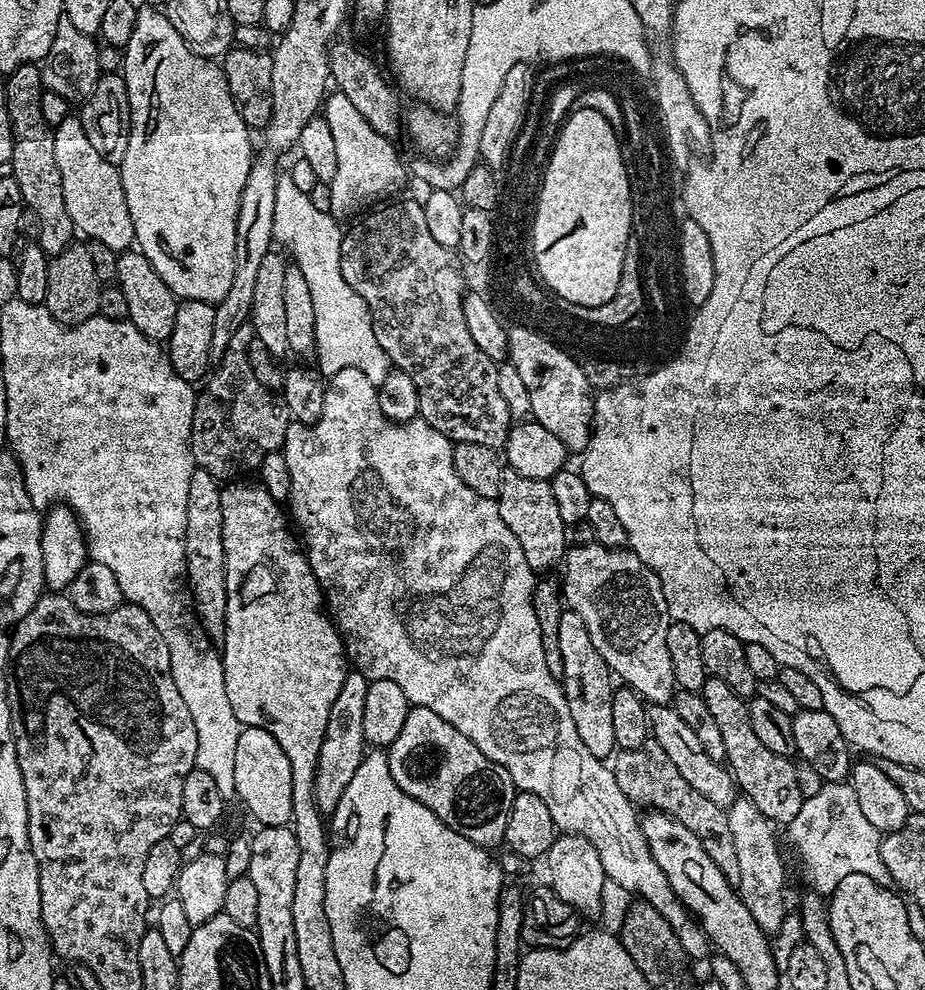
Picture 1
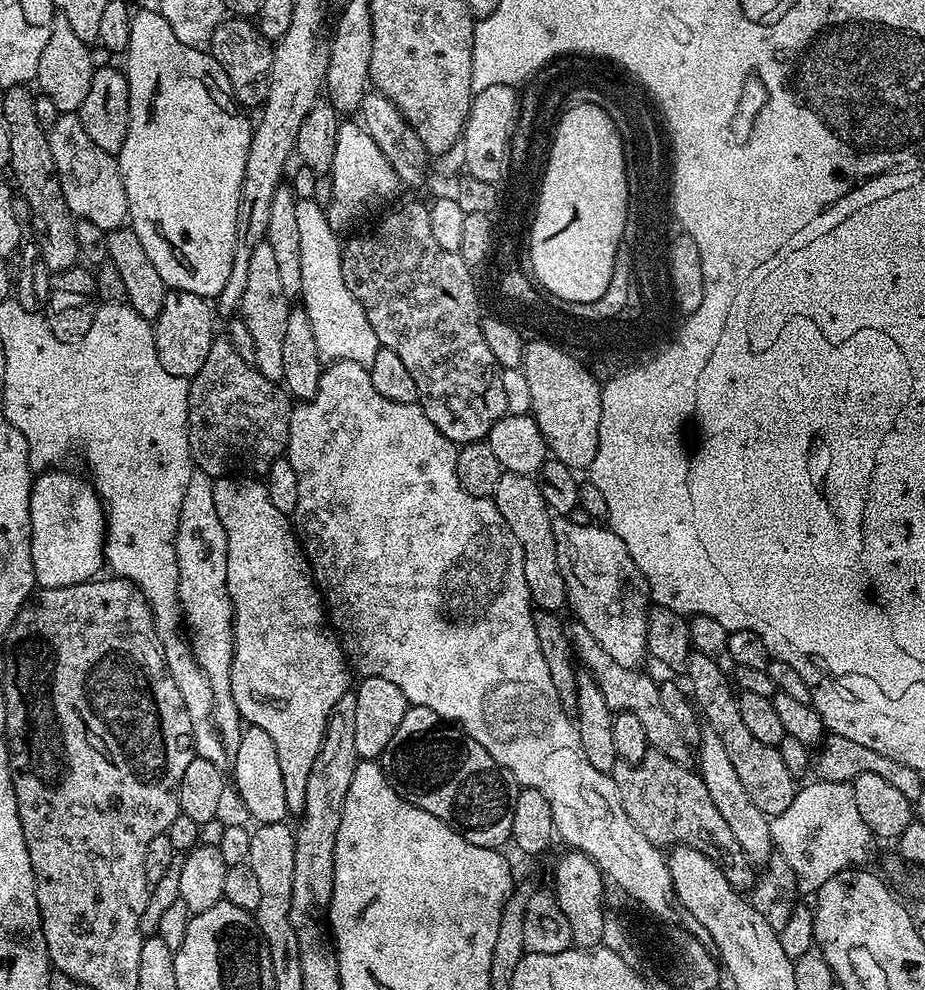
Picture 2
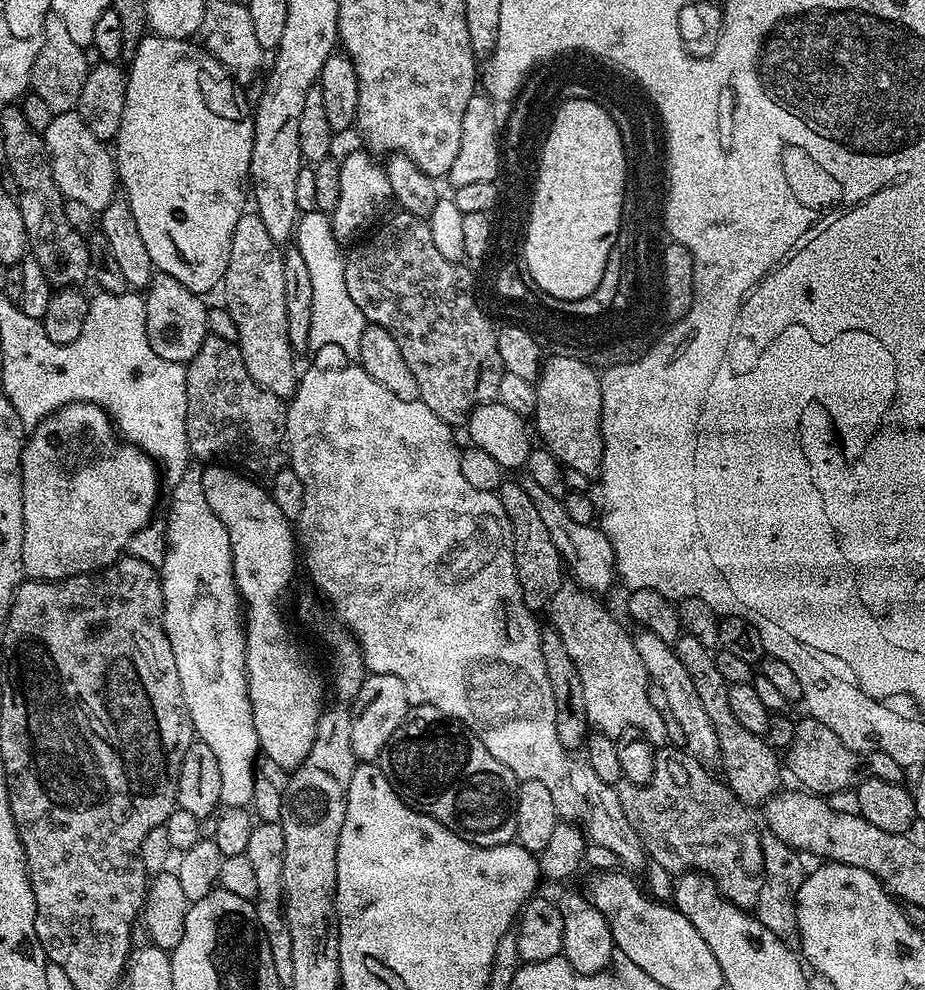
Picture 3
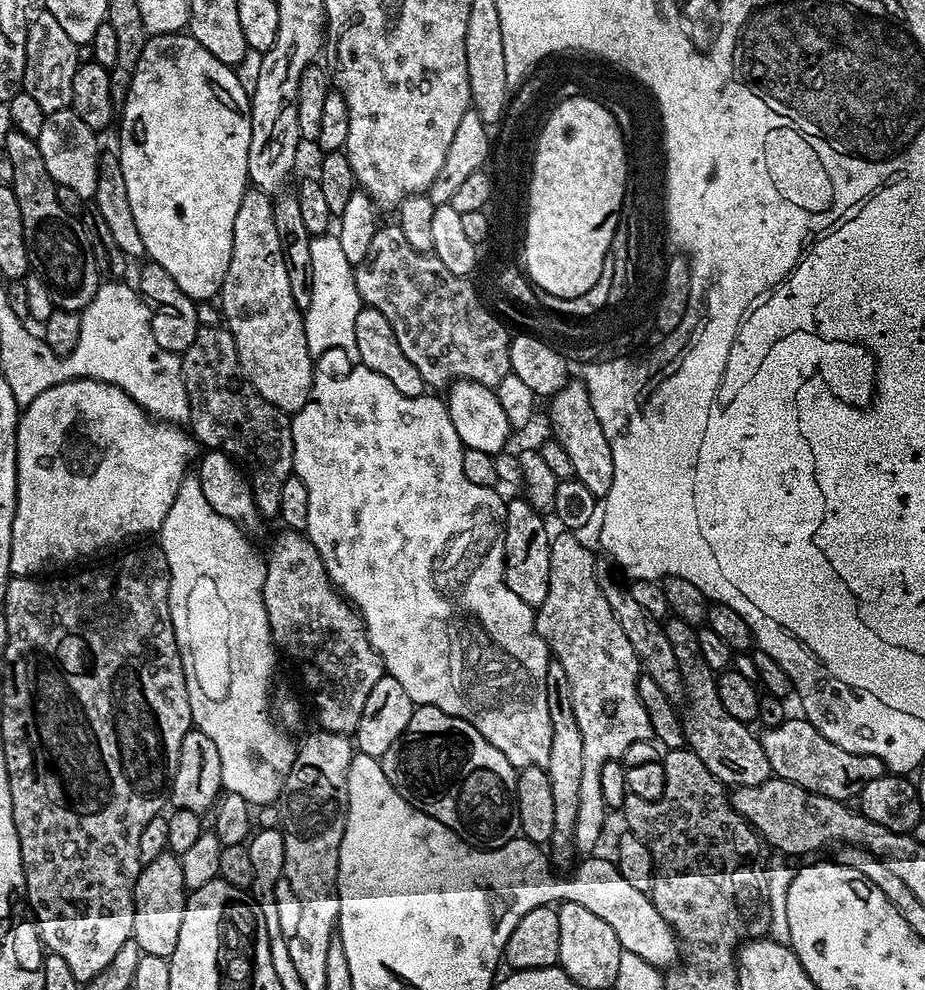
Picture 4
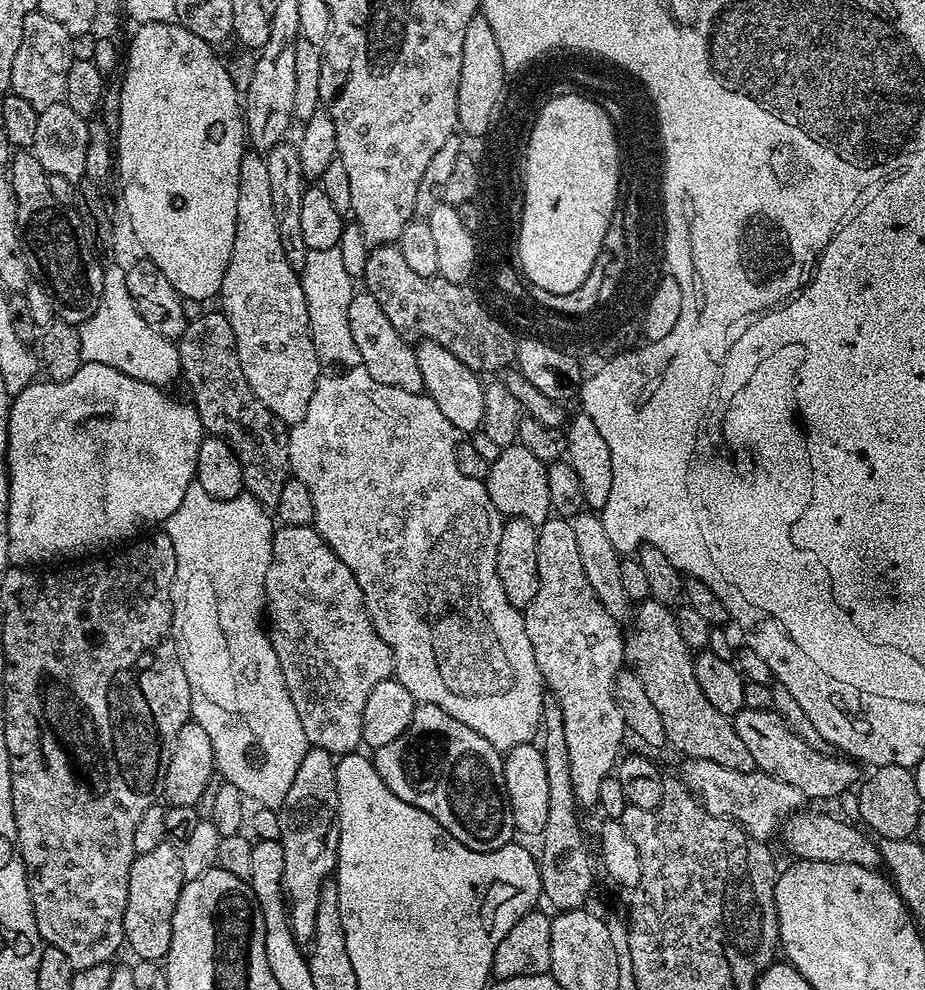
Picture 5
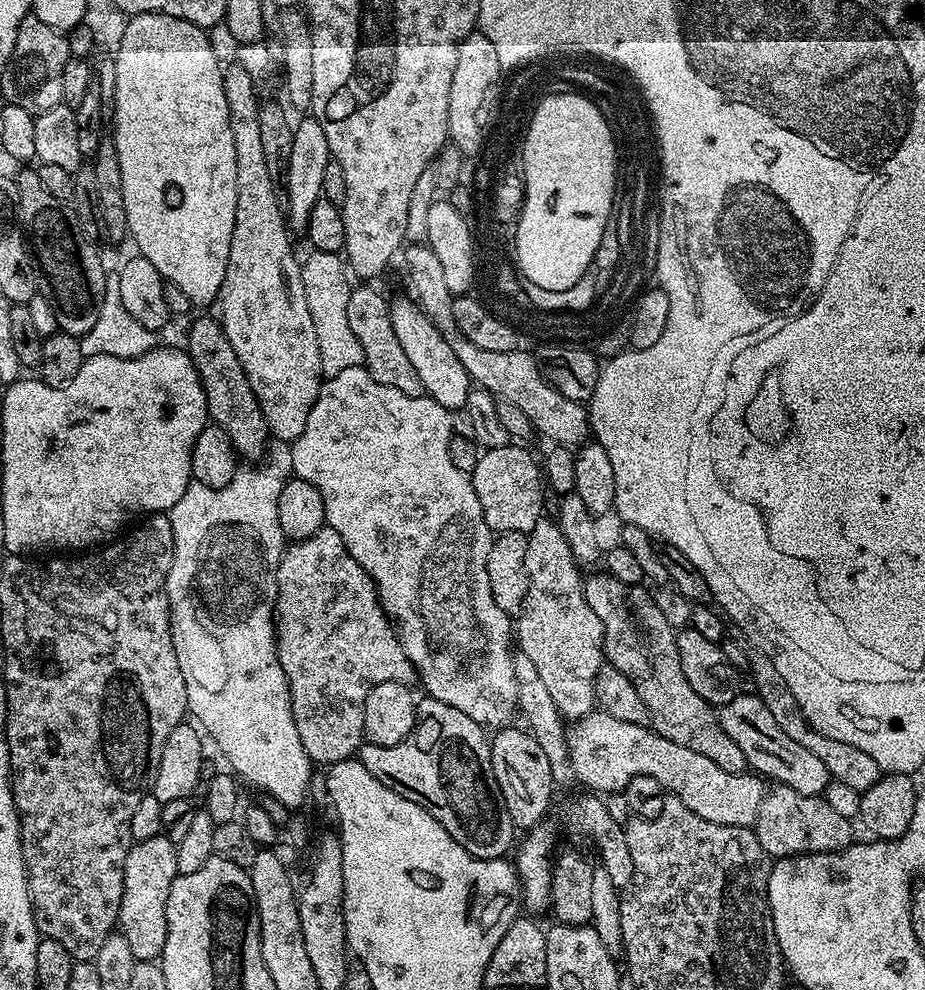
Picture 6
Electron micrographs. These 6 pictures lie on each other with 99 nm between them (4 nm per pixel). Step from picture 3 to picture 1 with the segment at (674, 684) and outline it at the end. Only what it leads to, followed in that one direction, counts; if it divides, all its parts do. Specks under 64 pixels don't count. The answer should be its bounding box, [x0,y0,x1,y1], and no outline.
[726,798,786,934]

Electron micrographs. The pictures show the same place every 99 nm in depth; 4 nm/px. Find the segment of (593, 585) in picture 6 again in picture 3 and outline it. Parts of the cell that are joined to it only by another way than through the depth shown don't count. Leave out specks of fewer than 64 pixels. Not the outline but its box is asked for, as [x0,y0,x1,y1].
[674,634,782,806]

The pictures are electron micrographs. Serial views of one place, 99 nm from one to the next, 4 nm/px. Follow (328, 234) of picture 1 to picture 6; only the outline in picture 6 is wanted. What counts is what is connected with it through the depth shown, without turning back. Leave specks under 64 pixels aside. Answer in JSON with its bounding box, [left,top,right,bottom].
[300,251,364,377]

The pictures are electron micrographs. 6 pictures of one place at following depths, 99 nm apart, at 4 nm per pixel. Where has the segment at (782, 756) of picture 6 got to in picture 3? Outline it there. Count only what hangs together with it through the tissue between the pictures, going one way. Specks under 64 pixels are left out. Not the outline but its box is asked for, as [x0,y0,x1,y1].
[786,718,906,798]

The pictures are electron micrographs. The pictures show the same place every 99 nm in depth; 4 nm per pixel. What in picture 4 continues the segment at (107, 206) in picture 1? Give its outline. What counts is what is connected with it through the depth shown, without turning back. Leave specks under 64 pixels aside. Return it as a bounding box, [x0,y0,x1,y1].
[34,107,102,202]

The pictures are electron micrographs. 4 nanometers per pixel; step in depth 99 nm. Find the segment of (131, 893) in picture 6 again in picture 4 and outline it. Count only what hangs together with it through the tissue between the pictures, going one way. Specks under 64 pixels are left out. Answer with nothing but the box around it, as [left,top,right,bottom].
[132,852,188,958]

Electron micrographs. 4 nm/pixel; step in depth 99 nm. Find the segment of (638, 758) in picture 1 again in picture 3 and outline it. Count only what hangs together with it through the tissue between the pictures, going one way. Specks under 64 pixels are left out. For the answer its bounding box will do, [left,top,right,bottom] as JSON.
[615,746,763,910]

